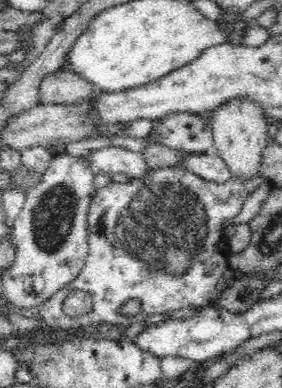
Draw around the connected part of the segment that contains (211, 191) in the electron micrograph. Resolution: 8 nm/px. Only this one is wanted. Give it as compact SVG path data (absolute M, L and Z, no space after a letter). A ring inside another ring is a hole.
M170 166L150 170L143 178L131 178L126 183L110 182L95 190L87 215L89 255L77 277L62 290L56 291L49 301L37 307L43 324L56 329L85 328L99 324L127 328L135 322L143 322L148 315L169 313L183 307L200 309L215 304L221 287L219 280L229 268L228 259L232 253L223 221L239 215L250 193L265 180L260 175L259 178L249 179L247 184L235 179L217 183L207 181L183 167ZM72 289L90 293L95 311L93 316L72 318L63 312L61 306ZM129 299L141 301L141 311L136 316L127 317L119 312Z

